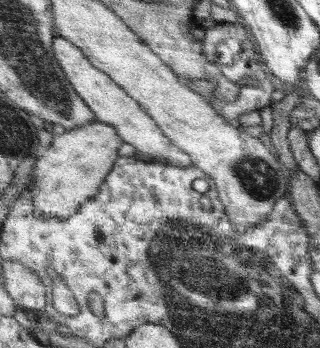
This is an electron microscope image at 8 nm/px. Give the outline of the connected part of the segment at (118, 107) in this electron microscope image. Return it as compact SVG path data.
M57 36L54 49L55 57L66 72L72 88L80 96L80 99L95 111L96 121L111 124L117 130L117 133L120 134L123 142L132 144L137 151L150 155L152 160L161 160L162 162L168 162L168 165L179 167L187 167L194 164L191 155L176 146L167 135L162 134L159 125L154 124L154 119L138 106L138 102L132 99L111 78L111 75L94 66L87 58L87 55L80 50L80 47L77 47L75 43L70 42L66 38Z

